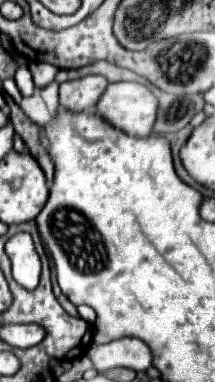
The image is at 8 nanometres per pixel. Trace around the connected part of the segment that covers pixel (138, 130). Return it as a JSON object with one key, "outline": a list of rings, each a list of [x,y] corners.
{"outline":[[[115,82],[107,86],[95,112],[109,124],[117,124],[119,130],[133,136],[149,136],[153,134],[153,124],[157,120],[157,98],[143,84]]]}

